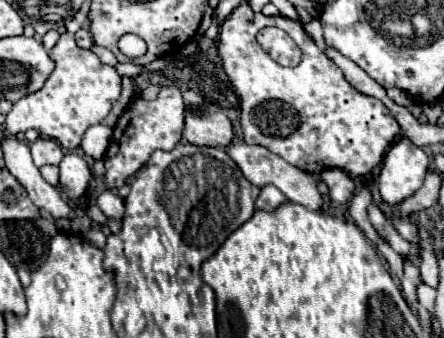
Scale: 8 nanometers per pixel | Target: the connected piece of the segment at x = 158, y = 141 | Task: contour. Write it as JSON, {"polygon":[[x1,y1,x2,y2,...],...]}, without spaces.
{"polygon":[[175,84,163,86,155,100,145,100,141,94,137,94,133,102,125,108,125,112,119,116,113,128,113,136,105,152,105,158,103,158,105,186,109,190,121,188,127,182,127,178,133,176,149,160,149,156,155,150,173,150,175,144,181,140,183,116,185,116,183,90]]}

